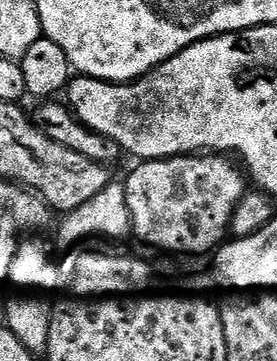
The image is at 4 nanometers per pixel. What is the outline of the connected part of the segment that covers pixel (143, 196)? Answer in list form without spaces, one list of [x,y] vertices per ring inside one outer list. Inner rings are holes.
[[[205,153],[162,157],[157,161],[140,161],[137,166],[124,181],[126,199],[132,216],[132,233],[135,236],[140,236],[146,244],[153,245],[156,249],[170,249],[174,253],[211,254],[224,244],[230,233],[236,205],[246,192],[245,174],[231,156]]]

